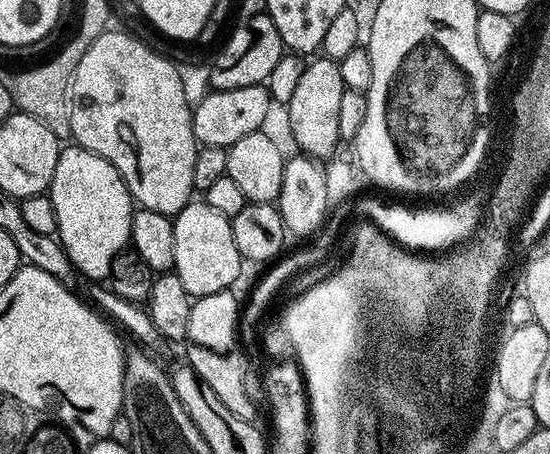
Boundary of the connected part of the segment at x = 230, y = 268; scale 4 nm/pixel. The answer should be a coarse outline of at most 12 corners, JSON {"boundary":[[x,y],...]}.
{"boundary":[[205,202],[173,217],[173,271],[191,298],[244,267],[231,217]]}

